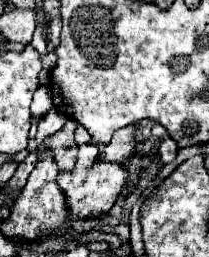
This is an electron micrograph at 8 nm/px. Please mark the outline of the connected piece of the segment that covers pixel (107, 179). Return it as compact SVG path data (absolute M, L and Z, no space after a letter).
M81 144L79 154L77 154L77 166L71 172L59 172L57 176L57 184L65 192L69 208L75 218L101 216L109 212L125 186L125 180L127 180L125 166L111 164L111 162L95 162L97 154L99 154L97 144Z

